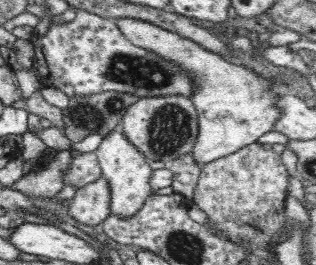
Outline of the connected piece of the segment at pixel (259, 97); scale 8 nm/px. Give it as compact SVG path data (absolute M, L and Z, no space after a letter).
M130 18L114 21L135 46L157 54L171 62L171 65L175 63L187 73L193 89L190 99L195 105L198 122L198 136L192 154L201 167L217 158L229 156L244 146L257 143L263 134L274 130L274 124L282 115L278 100L284 93L289 93L287 84L278 81L278 77L262 77L245 65L224 60L223 56L205 49L191 38L147 21Z

